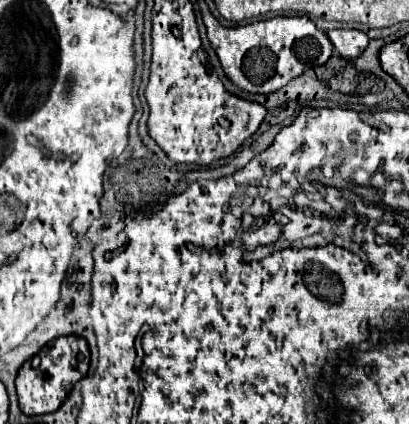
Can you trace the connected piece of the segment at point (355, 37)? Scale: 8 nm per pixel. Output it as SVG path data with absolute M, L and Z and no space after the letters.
M330 30L326 34L342 58L360 56L368 44L368 36L362 30Z

